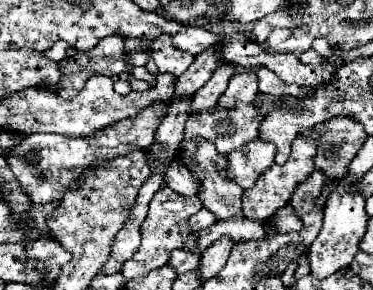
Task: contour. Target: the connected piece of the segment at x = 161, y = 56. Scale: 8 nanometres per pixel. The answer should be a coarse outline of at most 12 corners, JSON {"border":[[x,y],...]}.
{"border":[[170,36],[152,42],[160,72],[178,78],[194,56],[174,48]]}

